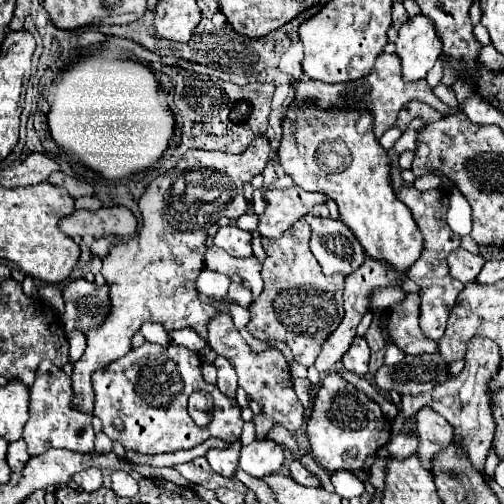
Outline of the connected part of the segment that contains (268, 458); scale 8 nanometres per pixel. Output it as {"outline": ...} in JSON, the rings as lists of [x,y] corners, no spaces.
{"outline":[[[255,440],[241,448],[239,468],[255,478],[277,474],[283,464],[283,448],[273,440]]]}

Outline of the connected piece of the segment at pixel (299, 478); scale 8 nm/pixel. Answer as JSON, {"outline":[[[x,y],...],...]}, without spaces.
{"outline":[[[293,460],[291,462],[291,466],[289,466],[289,476],[297,482],[297,484],[301,484],[301,486],[321,486],[319,484],[319,480],[313,476],[313,474],[309,474],[303,466],[301,466],[301,462],[299,460]]]}

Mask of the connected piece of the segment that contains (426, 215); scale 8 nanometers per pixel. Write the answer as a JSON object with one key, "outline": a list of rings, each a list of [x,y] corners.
{"outline":[[[407,184],[407,186],[401,186],[397,190],[397,198],[411,210],[411,214],[413,214],[413,218],[415,218],[415,222],[417,222],[421,234],[423,234],[423,240],[425,240],[421,258],[407,270],[407,276],[409,276],[409,280],[413,280],[419,286],[419,298],[421,298],[419,326],[421,326],[421,330],[427,338],[437,342],[445,332],[445,322],[447,322],[447,316],[449,316],[449,308],[453,308],[455,298],[463,288],[463,284],[457,282],[449,274],[449,266],[445,262],[449,252],[459,248],[459,240],[461,240],[447,224],[449,192],[445,188],[431,188],[427,192],[419,192],[411,184]]]}

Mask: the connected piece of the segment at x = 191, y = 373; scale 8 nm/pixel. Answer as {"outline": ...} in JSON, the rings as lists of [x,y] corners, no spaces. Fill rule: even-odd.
{"outline":[[[167,344],[155,350],[153,356],[145,356],[143,348],[133,348],[129,354],[111,362],[109,366],[93,374],[95,410],[103,422],[103,432],[111,440],[119,440],[125,448],[143,454],[161,454],[175,450],[191,450],[203,444],[207,438],[219,438],[225,442],[237,442],[243,428],[241,406],[235,398],[219,392],[217,386],[207,384],[201,374],[201,358],[197,352],[187,350],[179,344]],[[197,392],[209,392],[215,400],[213,420],[207,428],[193,422],[187,412],[187,398]],[[115,418],[123,422],[123,430],[115,428]]]}

